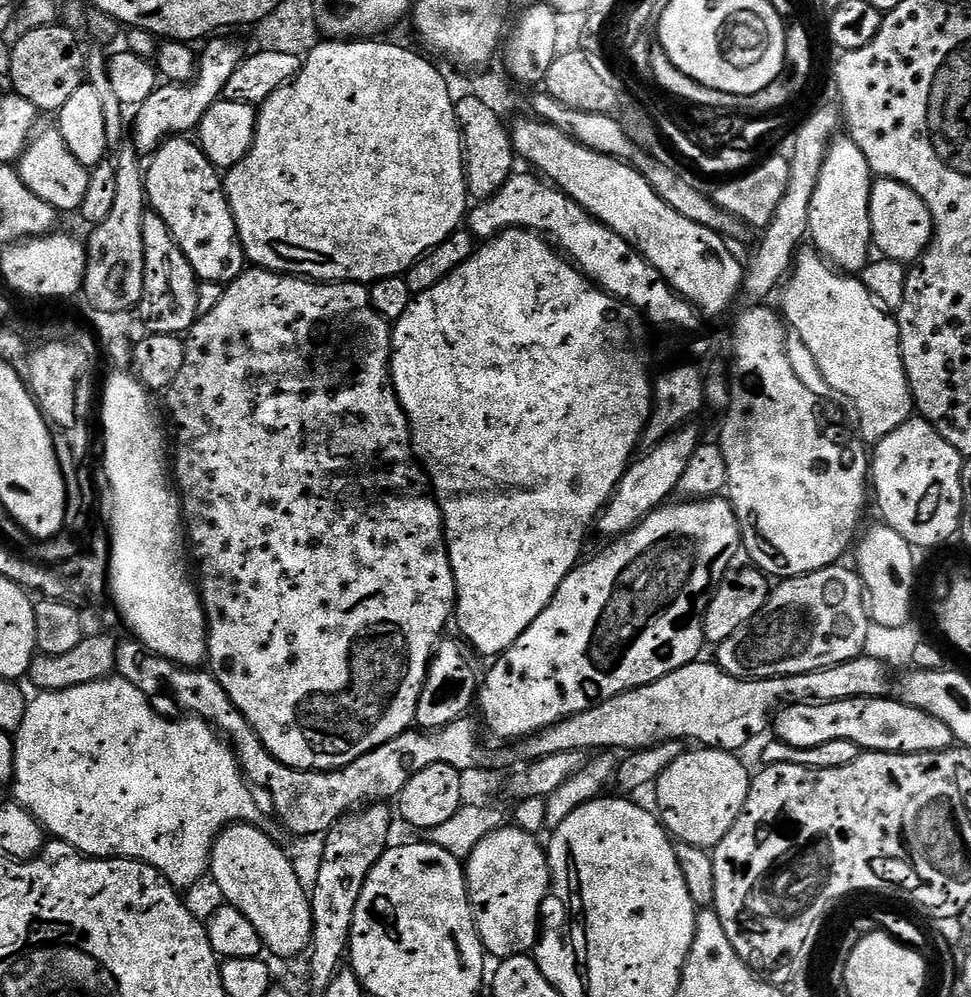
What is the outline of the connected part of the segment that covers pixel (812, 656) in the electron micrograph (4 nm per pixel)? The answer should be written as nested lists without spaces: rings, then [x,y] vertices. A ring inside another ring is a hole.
[[[840,567],[781,579],[762,610],[715,649],[715,663],[734,678],[765,680],[806,674],[861,655],[870,625],[864,584],[859,572]]]

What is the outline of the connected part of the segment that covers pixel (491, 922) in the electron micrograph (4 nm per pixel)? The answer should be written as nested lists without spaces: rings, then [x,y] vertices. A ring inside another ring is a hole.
[[[503,826],[486,834],[466,859],[464,876],[468,879],[468,901],[472,903],[472,916],[484,943],[485,953],[496,956],[497,961],[531,953],[540,934],[540,908],[550,893],[552,869],[548,866],[548,853],[535,835],[515,826]]]

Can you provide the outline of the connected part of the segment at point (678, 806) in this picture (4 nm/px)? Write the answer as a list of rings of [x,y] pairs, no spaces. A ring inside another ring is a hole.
[[[703,746],[692,750],[685,750],[674,763],[656,779],[654,791],[656,791],[655,807],[659,809],[658,816],[665,828],[679,843],[689,844],[705,850],[715,849],[722,838],[734,826],[738,814],[744,809],[744,803],[748,797],[748,785],[750,772],[744,769],[744,764],[739,755],[731,752],[721,752],[718,748],[705,748]]]

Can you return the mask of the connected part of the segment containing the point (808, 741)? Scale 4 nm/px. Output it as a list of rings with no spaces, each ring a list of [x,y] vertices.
[[[858,698],[825,704],[792,704],[781,708],[774,717],[774,736],[784,744],[799,748],[822,746],[822,742],[845,740],[854,742],[869,752],[941,752],[953,747],[950,726],[944,725],[934,714],[914,710],[898,698]]]

